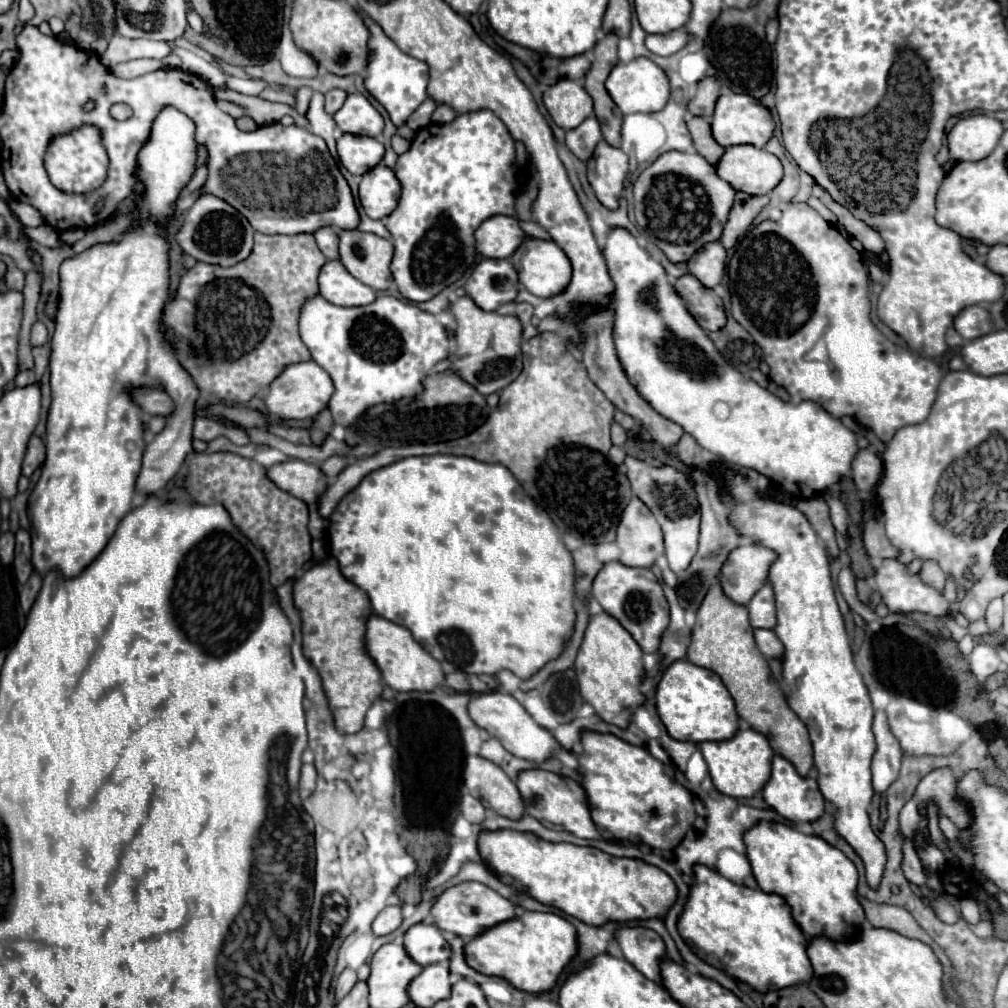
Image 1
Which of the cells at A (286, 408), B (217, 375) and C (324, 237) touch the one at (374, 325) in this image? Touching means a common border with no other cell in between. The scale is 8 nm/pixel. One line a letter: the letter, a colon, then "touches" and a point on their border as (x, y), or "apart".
A: touches (329, 377)
B: touches (298, 327)
C: apart

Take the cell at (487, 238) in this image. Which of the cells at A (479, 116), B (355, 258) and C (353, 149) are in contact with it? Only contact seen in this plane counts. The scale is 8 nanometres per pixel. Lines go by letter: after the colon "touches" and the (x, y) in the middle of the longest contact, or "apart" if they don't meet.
A: touches (481, 223)
B: apart
C: apart

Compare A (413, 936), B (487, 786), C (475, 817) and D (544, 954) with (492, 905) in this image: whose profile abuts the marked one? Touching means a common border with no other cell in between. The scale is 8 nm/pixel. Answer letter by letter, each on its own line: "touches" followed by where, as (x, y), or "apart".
A: touches (438, 927)
B: apart
C: apart
D: touches (491, 927)

